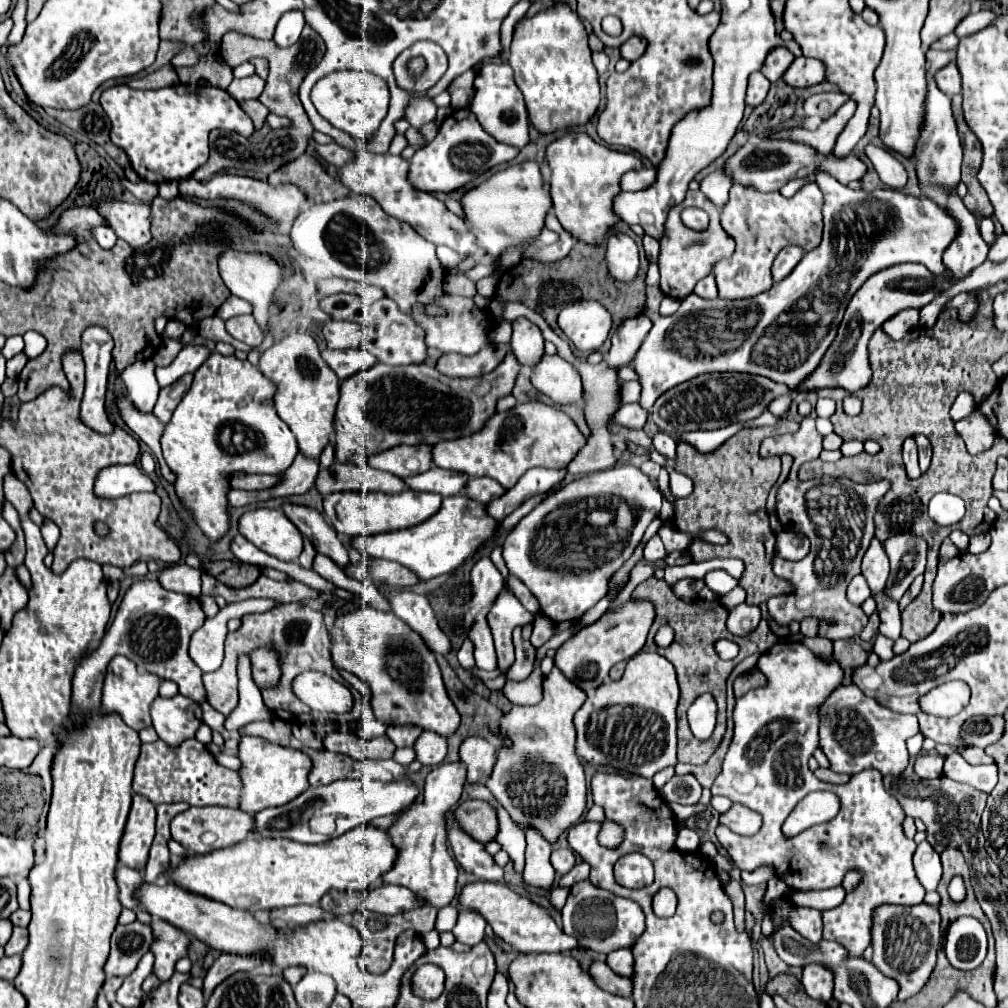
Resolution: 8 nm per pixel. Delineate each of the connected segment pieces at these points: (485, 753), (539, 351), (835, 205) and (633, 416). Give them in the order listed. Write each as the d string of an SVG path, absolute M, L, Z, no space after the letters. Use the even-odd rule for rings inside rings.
M466 738L460 746L460 760L468 766L468 782L470 784L486 784L492 768L496 764L498 748L492 746L484 738Z
M518 318L512 322L512 340L510 340L510 346L512 346L512 354L514 358L518 360L520 366L526 366L526 368L534 368L540 358L544 356L544 336L540 332L538 326L534 326L530 320L526 318Z
M816 176L816 182L820 190L824 192L824 236L822 244L810 252L804 254L800 264L792 270L790 276L784 280L776 282L768 292L746 298L746 300L704 300L696 294L690 294L688 298L682 300L680 308L672 316L660 316L658 306L660 306L660 296L662 290L658 286L648 286L646 294L646 310L644 314L652 318L654 326L650 334L646 336L644 344L640 346L640 352L636 354L636 360L632 368L640 374L640 384L642 384L642 398L640 404L644 408L652 408L658 396L662 396L666 390L706 372L748 372L748 374L758 374L766 376L774 382L786 384L792 392L820 366L828 346L834 342L838 326L842 322L844 310L852 294L864 284L872 274L890 268L894 264L902 262L920 262L924 264L930 272L936 276L944 278L946 282L951 282L952 274L946 270L942 263L944 250L952 244L952 240L958 236L958 222L950 216L948 210L932 202L930 198L922 196L910 196L900 190L874 190L874 192L864 192L864 190L852 190L842 186L840 182L832 180L830 176ZM882 212L892 212L894 220L884 222ZM838 250L856 250L856 262L850 260L848 256L838 256Z
M638 402L634 404L624 404L620 412L616 412L616 424L626 426L630 430L640 430L648 420L648 410L644 410Z

